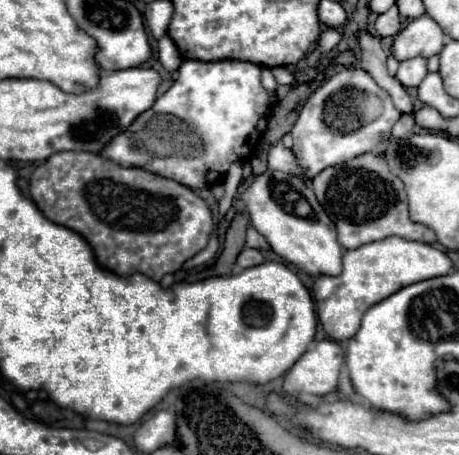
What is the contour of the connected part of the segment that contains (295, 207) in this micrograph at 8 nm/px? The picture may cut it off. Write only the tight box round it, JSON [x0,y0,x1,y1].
[241,169,343,275]

